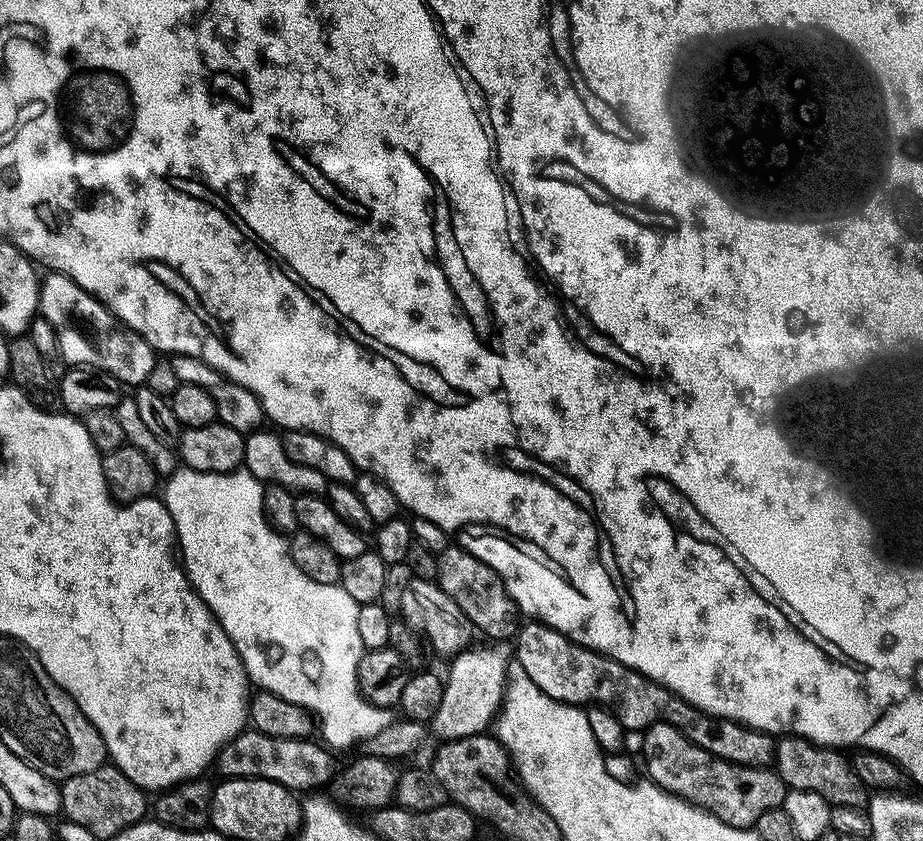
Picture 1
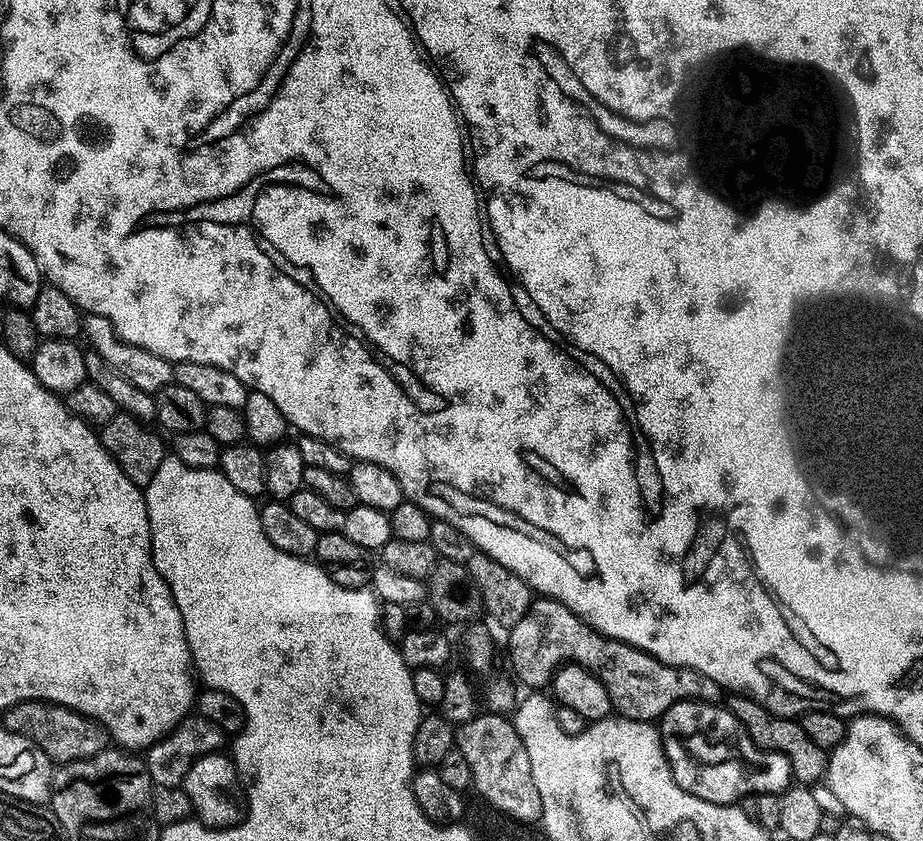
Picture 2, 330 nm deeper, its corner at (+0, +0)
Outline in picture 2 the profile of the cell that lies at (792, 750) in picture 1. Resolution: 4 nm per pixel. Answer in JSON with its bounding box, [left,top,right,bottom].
[726,694,829,786]

